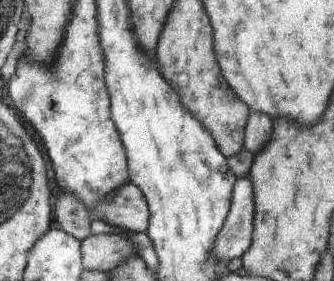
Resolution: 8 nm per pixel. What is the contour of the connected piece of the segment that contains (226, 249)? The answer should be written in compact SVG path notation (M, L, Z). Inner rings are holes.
M250 176L238 177L233 186L232 204L220 232L216 235L213 253L219 259L240 258L251 245L255 202Z

